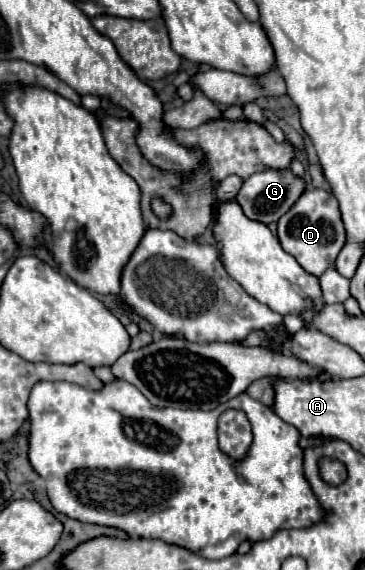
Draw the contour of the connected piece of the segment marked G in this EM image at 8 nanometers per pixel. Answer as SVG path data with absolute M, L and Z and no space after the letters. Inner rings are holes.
M265 169L243 181L235 201L241 205L245 217L269 225L269 223L277 223L277 219L283 217L291 209L291 205L301 197L303 191L305 191L305 179L295 177L291 169L283 169L283 171Z

